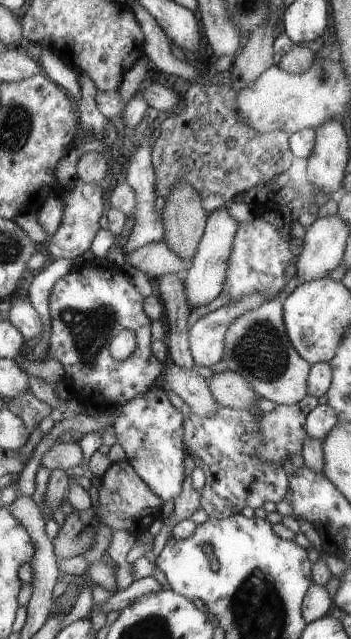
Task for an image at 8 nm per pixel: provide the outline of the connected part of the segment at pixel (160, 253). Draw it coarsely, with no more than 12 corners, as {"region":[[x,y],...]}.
{"region":[[163,242],[123,254],[124,262],[156,280],[185,273],[191,258],[178,258]]}

